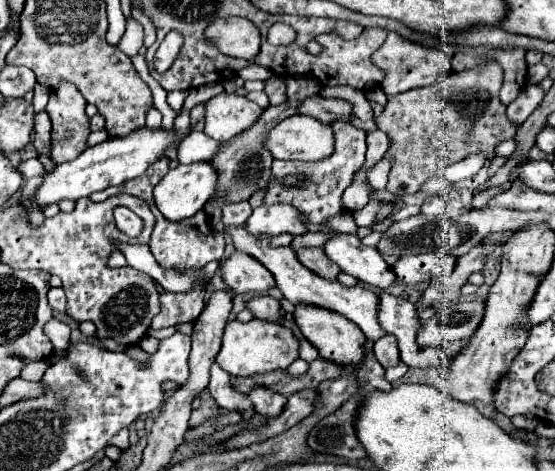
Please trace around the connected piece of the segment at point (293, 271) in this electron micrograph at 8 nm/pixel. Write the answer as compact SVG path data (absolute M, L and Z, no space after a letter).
M234 227L234 229L228 229L226 233L234 239L234 245L236 245L238 251L248 253L250 257L260 261L274 275L274 279L278 283L278 289L284 293L284 297L292 305L314 305L314 307L320 307L320 309L336 311L342 317L354 321L370 341L378 341L382 335L386 335L386 331L378 323L378 295L374 291L362 287L360 283L356 287L344 287L338 281L334 281L334 283L322 281L322 277L318 277L316 273L310 273L296 259L296 253L290 247L276 247L274 249L274 247L268 245L270 243L268 237L262 237L262 239L250 237L250 233L246 233L244 227Z

